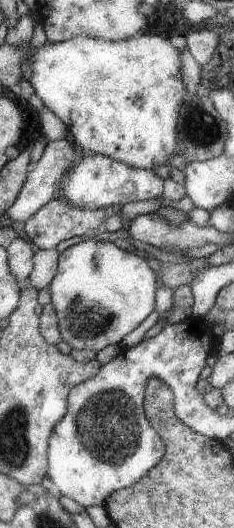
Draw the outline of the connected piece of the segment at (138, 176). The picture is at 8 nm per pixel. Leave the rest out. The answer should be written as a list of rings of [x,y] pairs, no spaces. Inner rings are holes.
[[[94,155],[86,157],[72,173],[68,173],[68,177],[62,183],[62,197],[78,209],[112,209],[124,207],[128,203],[160,199],[164,197],[164,189],[166,181],[154,171],[140,171],[128,167],[126,163],[118,163],[110,157]]]

